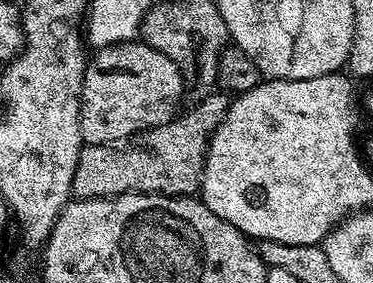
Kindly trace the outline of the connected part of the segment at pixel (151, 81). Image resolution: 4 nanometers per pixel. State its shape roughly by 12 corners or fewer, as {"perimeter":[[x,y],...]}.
{"perimeter":[[141,40],[103,46],[82,81],[82,140],[172,122],[180,68]]}

